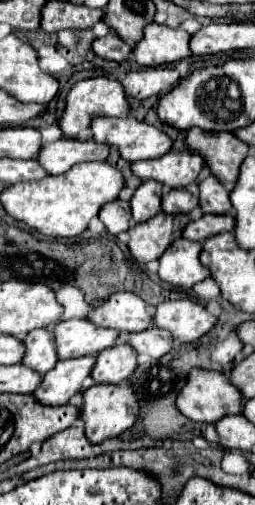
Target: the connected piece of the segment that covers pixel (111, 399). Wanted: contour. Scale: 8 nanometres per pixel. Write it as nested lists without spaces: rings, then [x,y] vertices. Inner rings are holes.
[[[92,385],[82,391],[80,419],[84,421],[86,439],[90,443],[100,443],[110,437],[118,437],[122,431],[130,429],[138,417],[138,399],[130,385]]]

